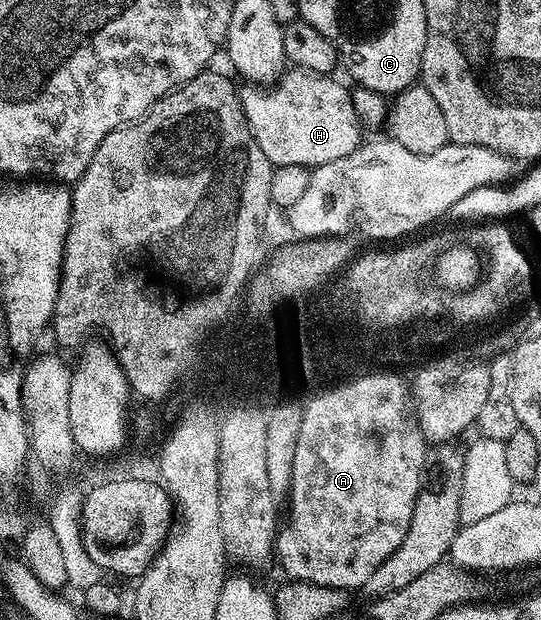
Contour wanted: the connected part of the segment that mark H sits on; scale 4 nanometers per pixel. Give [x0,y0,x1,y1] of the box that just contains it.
[238,68,361,168]

